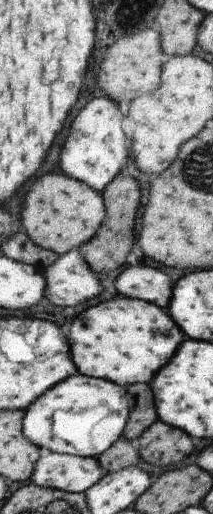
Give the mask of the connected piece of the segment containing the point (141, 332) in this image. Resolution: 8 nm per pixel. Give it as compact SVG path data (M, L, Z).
M120 294L107 302L91 306L75 317L68 336L72 344L73 362L77 364L80 374L109 380L125 388L137 383L148 383L151 376L163 368L167 360L171 360L177 346L185 339L183 332L163 308Z

